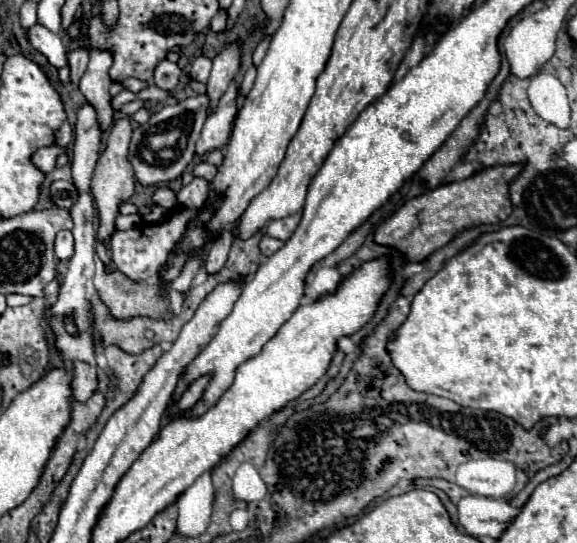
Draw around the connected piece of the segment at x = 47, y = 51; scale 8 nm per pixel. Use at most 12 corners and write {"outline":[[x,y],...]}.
{"outline":[[36,23],[28,41],[54,67],[66,65],[60,35]]}

